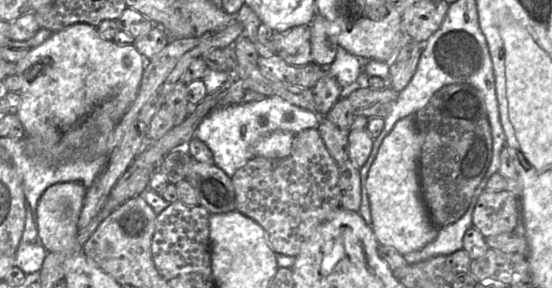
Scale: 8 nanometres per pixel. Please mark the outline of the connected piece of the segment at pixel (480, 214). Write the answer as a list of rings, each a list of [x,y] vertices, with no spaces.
[[[484,190],[479,196],[472,215],[472,227],[484,238],[502,233],[512,233],[517,225],[517,199],[508,190],[488,192]]]

